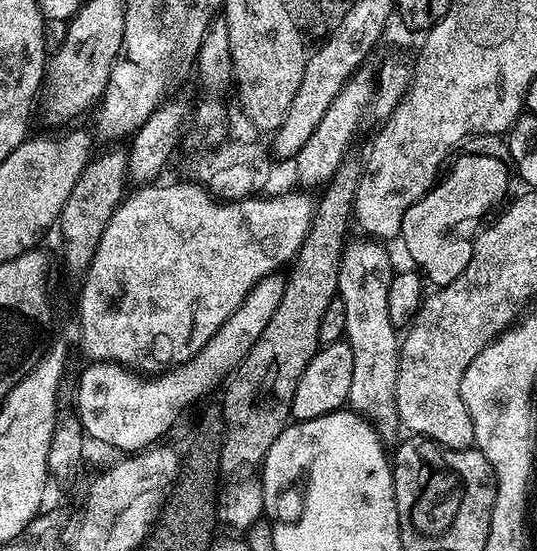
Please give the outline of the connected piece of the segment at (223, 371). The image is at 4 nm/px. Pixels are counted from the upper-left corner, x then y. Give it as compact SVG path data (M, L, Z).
M279 274L261 277L249 290L249 294L241 302L241 306L237 306L237 310L233 310L229 319L211 335L209 342L205 342L205 346L195 357L185 361L184 364L177 364L158 374L151 374L147 381L139 377L138 371L119 362L101 360L88 363L88 368L78 373L80 389L74 406L74 410L83 424L84 433L88 437L111 444L125 454L144 451L143 447L135 442L135 422L147 420L147 441L149 442L149 420L151 422L159 420L159 410L175 408L175 394L189 394L189 390L210 390L214 393L234 372L235 367L242 362L245 354L249 354L253 342L257 342L257 338L261 338L261 330L265 330L265 326L269 326L269 318L273 318L273 310L277 310L277 306L281 302L284 283L284 277Z

